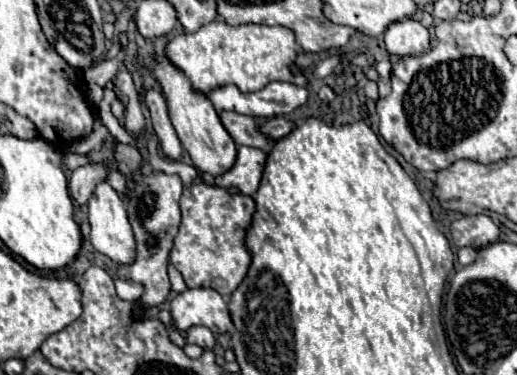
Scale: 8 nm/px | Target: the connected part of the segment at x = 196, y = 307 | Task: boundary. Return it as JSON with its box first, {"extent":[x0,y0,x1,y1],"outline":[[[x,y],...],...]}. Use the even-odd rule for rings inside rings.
{"extent":[171,289,233,335],"outline":[[[187,289],[185,293],[179,293],[171,301],[171,315],[179,331],[203,325],[219,335],[233,327],[227,303],[215,289]]]}

